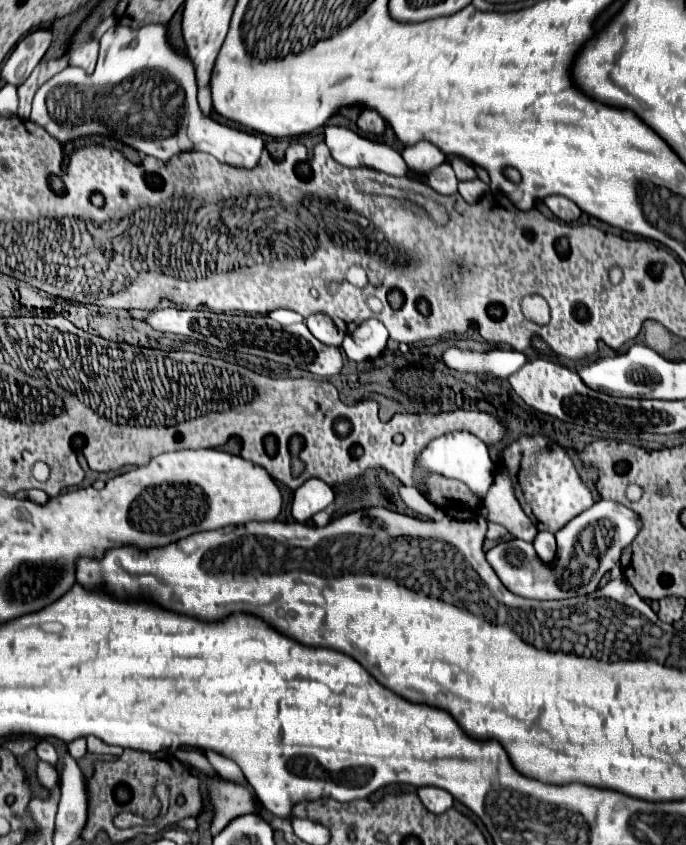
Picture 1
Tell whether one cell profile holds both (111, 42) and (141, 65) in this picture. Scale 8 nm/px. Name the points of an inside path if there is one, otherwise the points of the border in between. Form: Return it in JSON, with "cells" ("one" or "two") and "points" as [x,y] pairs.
{"cells":"one","points":[[114,50],[120,58]]}

